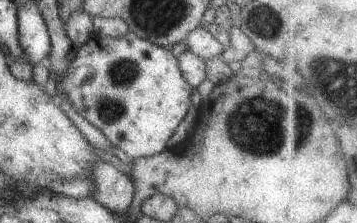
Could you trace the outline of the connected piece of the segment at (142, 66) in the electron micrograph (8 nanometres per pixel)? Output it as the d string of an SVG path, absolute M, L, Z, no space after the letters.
M131 31L119 39L101 37L93 32L86 43L81 46L73 45L73 49L75 54L69 63L67 73L61 79L57 79L57 98L60 96L69 99L69 105L83 119L100 129L113 147L127 153L133 160L169 149L167 141L175 133L177 125L185 119L191 107L193 93L193 86L183 79L177 58L171 50L141 39Z

